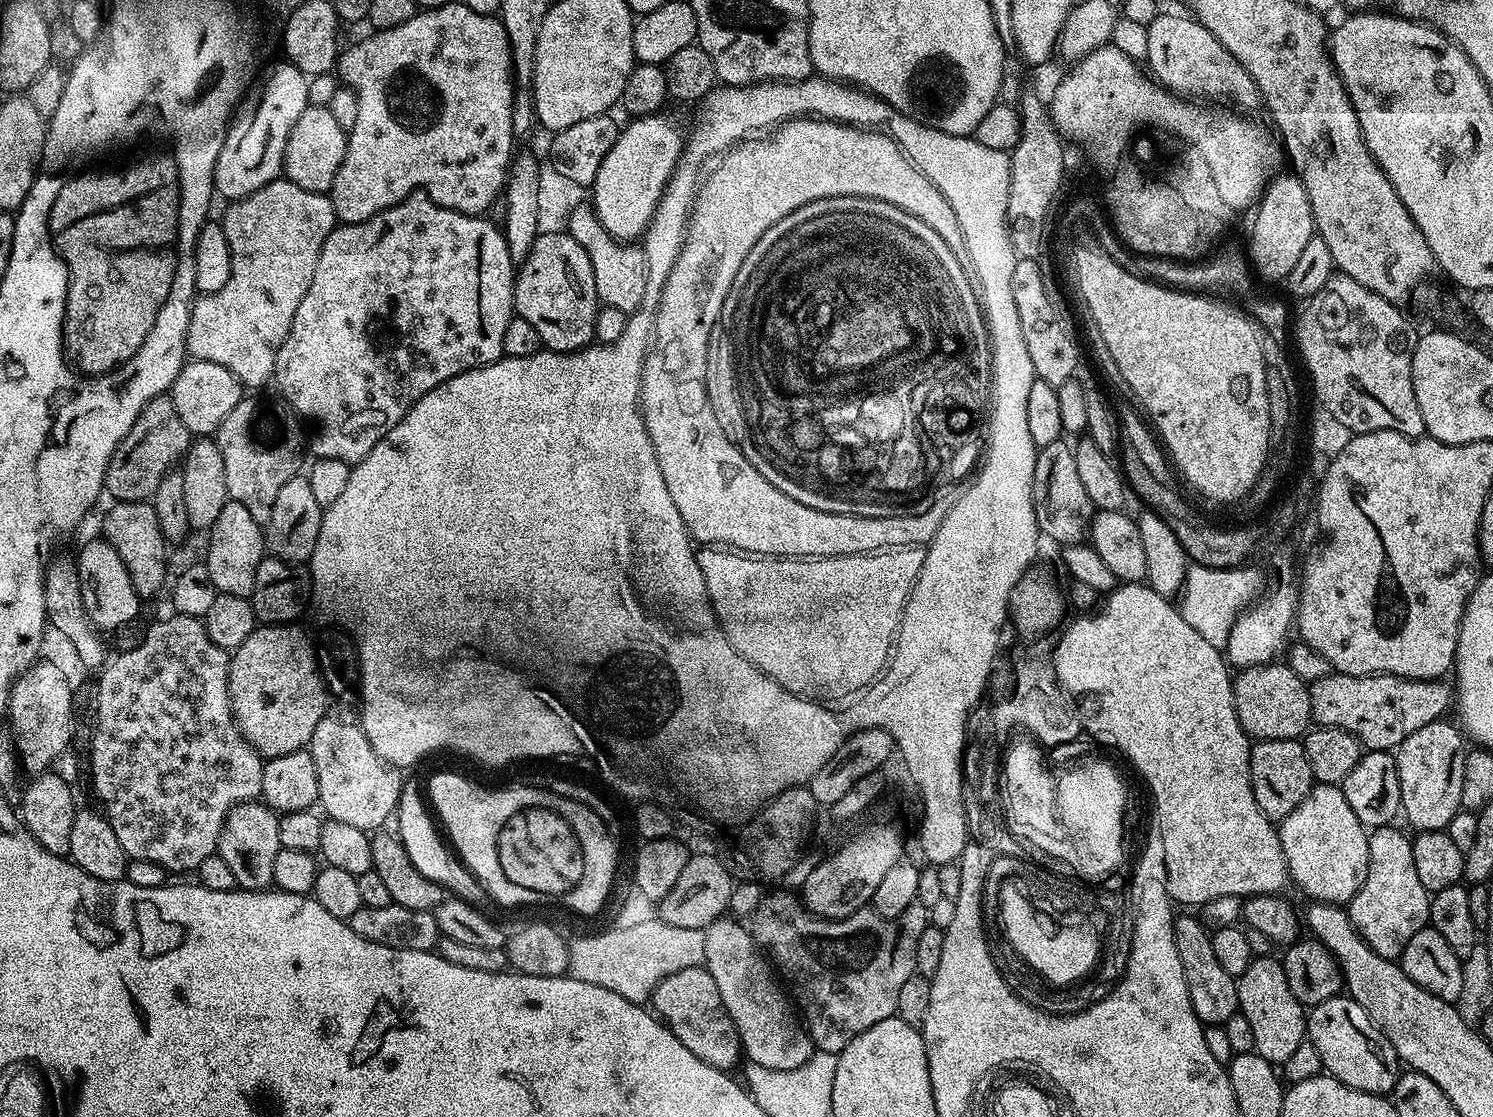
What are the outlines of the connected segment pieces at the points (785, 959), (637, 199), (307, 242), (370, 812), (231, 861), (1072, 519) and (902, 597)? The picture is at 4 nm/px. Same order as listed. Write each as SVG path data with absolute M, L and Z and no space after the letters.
M779 890L773 896L765 895L754 912L750 916L750 931L752 937L755 938L757 945L770 957L771 963L774 965L775 971L786 981L787 987L792 987L791 995L794 997L795 1003L798 1005L799 1015L802 1017L803 1023L806 1025L808 1032L812 1036L813 1045L822 1052L835 1052L839 1054L842 1049L848 1045L851 1040L858 1038L858 1034L862 1034L866 1030L870 1030L870 1026L874 1026L878 1022L882 1022L886 1018L896 1015L896 1007L898 1006L898 993L902 990L902 985L906 983L906 978L910 978L916 972L916 951L918 950L918 938L922 938L922 930L929 927L930 912L923 904L917 902L908 907L905 912L898 918L887 920L882 918L877 912L871 910L861 910L850 914L841 920L823 920L821 916L815 916L813 912L809 912L799 899L796 900L795 895L789 894L787 891Z
M665 114L637 116L619 129L610 154L602 160L598 174L590 185L590 203L598 222L615 240L636 242L644 235L664 188L672 177L676 163L684 153L685 133Z
M287 178L272 180L253 196L229 203L227 207L222 227L226 242L230 242L230 282L220 292L201 295L193 303L186 352L193 360L226 366L245 389L252 390L275 377L278 350L286 342L286 334L290 334L294 314L298 314L303 295L313 281L322 246L338 221L331 199L325 193L302 190L302 186Z
M326 714L321 722L314 728L311 735L311 742L308 751L314 758L314 766L318 773L318 794L317 803L322 806L323 815L338 822L347 823L349 826L357 827L367 832L374 832L381 829L387 819L395 813L399 802L399 796L404 781L403 773L391 764L385 764L376 753L370 740L361 730L357 723L346 722L340 718Z
M263 802L235 804L222 826L218 855L230 866L237 885L250 892L263 892L273 887L274 858L279 854L280 816Z
M1063 439L1050 442L1050 446L1039 449L1034 466L1032 483L1032 509L1036 524L1045 537L1057 540L1060 546L1081 543L1089 535L1094 509L1090 494L1086 494L1084 483L1074 463L1074 448Z
M907 544L882 552L815 558L758 556L727 546L700 546L695 553L706 578L708 601L730 646L790 694L836 702L832 700L847 701L863 693L887 669L904 607L924 565L925 549Z

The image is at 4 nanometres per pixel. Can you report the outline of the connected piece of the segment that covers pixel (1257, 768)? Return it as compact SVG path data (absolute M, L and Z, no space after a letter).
M1299 739L1262 740L1253 743L1250 754L1250 778L1258 806L1273 822L1285 820L1290 810L1294 810L1294 806L1298 806L1298 802L1302 802L1302 798L1306 798L1308 791L1314 787L1306 750Z

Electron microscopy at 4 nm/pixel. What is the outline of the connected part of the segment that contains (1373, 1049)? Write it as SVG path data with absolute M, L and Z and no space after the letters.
M1347 994L1317 1004L1307 1013L1306 1040L1318 1050L1318 1058L1324 1063L1323 1071L1354 1090L1388 1094L1402 1075L1402 1064L1394 1046L1390 1046L1370 1014Z

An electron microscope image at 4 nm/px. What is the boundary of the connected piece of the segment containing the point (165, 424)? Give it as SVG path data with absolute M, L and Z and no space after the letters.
M167 395L154 398L142 410L130 434L116 447L116 453L108 463L104 475L107 495L112 495L113 501L126 504L151 501L162 478L181 463L189 447L190 434L186 426L182 426L182 418L178 418L178 410L174 410L171 399Z

